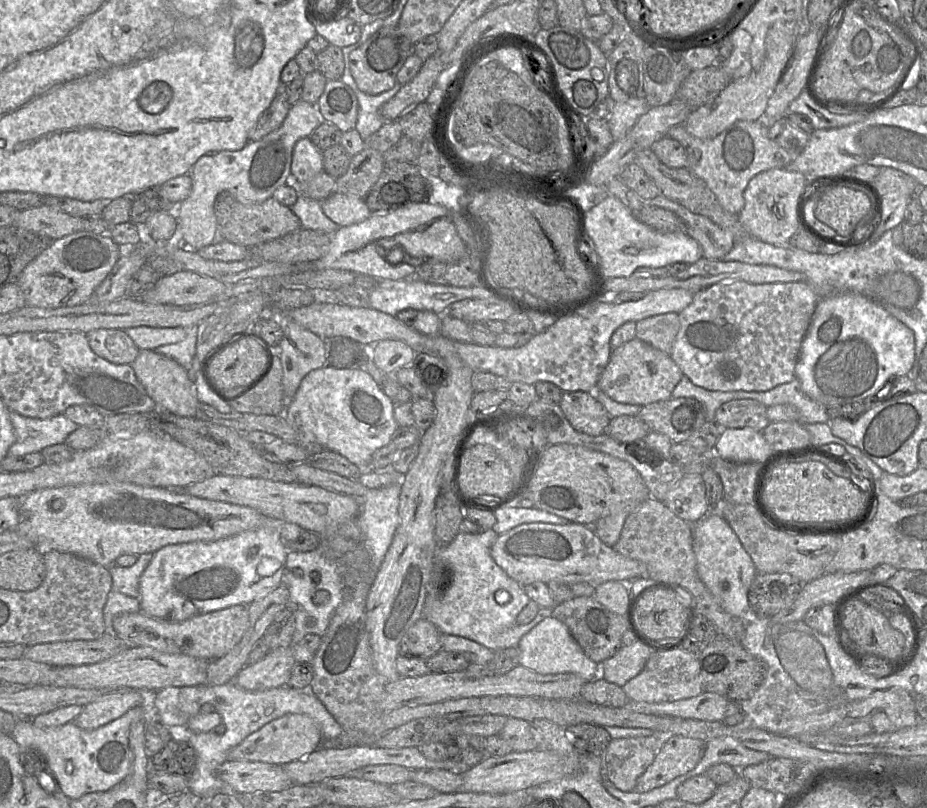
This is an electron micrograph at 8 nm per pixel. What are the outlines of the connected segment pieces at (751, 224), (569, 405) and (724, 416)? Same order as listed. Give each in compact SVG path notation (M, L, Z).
M774 168L755 175L744 192L744 206L739 214L742 226L755 239L775 246L790 247L789 241L800 227L798 205L812 184L804 174L788 169Z
M563 391L559 406L579 432L597 436L604 433L609 425L610 415L590 392Z
M754 399L725 402L715 413L715 421L722 428L751 428L762 431L768 424L766 406Z

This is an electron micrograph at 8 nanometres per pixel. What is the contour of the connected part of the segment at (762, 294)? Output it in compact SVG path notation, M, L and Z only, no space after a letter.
M722 281L713 284L706 289L694 294L692 302L680 314L680 329L673 344L671 357L680 367L683 374L694 384L708 390L716 391L767 391L777 385L790 382L796 378L795 366L797 363L800 347L809 328L818 298L805 281L797 282L774 282L774 283L749 283L745 281Z

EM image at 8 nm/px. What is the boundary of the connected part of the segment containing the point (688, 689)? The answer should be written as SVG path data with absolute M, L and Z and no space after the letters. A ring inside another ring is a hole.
M682 649L651 652L644 669L622 688L630 701L647 703L675 702L703 692L698 660Z

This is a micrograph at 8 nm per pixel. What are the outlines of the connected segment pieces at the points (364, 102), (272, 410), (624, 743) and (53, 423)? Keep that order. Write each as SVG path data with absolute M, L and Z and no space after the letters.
M344 59L344 72L340 81L349 86L357 97L359 108L355 130L365 140L380 129L386 121L380 113L380 108L398 92L401 86L396 82L392 89L377 95L362 92L351 75L349 59Z
M274 349L272 366L267 376L245 394L233 400L230 406L240 414L272 416L283 414L285 398L282 377L279 351Z
M634 737L611 740L603 754L604 779L623 792L633 792L639 777L653 763L664 737Z
M9 410L9 418L15 433L15 441L10 446L7 457L22 457L63 443L78 427L63 414L37 419Z

